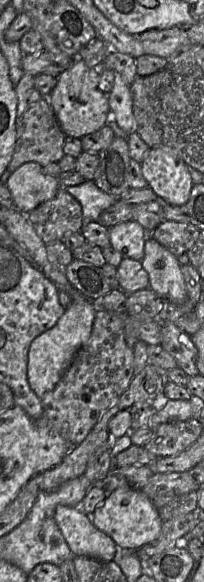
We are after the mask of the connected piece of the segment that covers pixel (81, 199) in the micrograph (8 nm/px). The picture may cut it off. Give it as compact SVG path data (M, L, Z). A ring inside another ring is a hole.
M86 180L81 185L61 187L71 194L82 207L84 224L95 222L100 214L119 200L118 197L105 193L93 182Z

